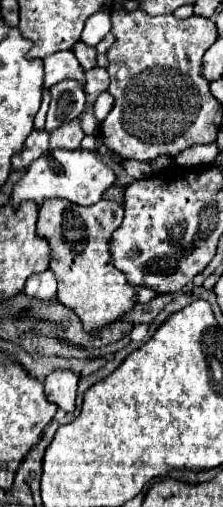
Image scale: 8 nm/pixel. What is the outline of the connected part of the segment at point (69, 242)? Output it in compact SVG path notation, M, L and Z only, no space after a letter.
M103 200L87 208L71 206L71 202L45 202L39 208L37 234L51 246L49 270L59 282L57 300L75 312L85 332L105 328L125 318L137 304L137 292L125 274L115 268L109 248L111 236L123 218L123 206L113 200Z

